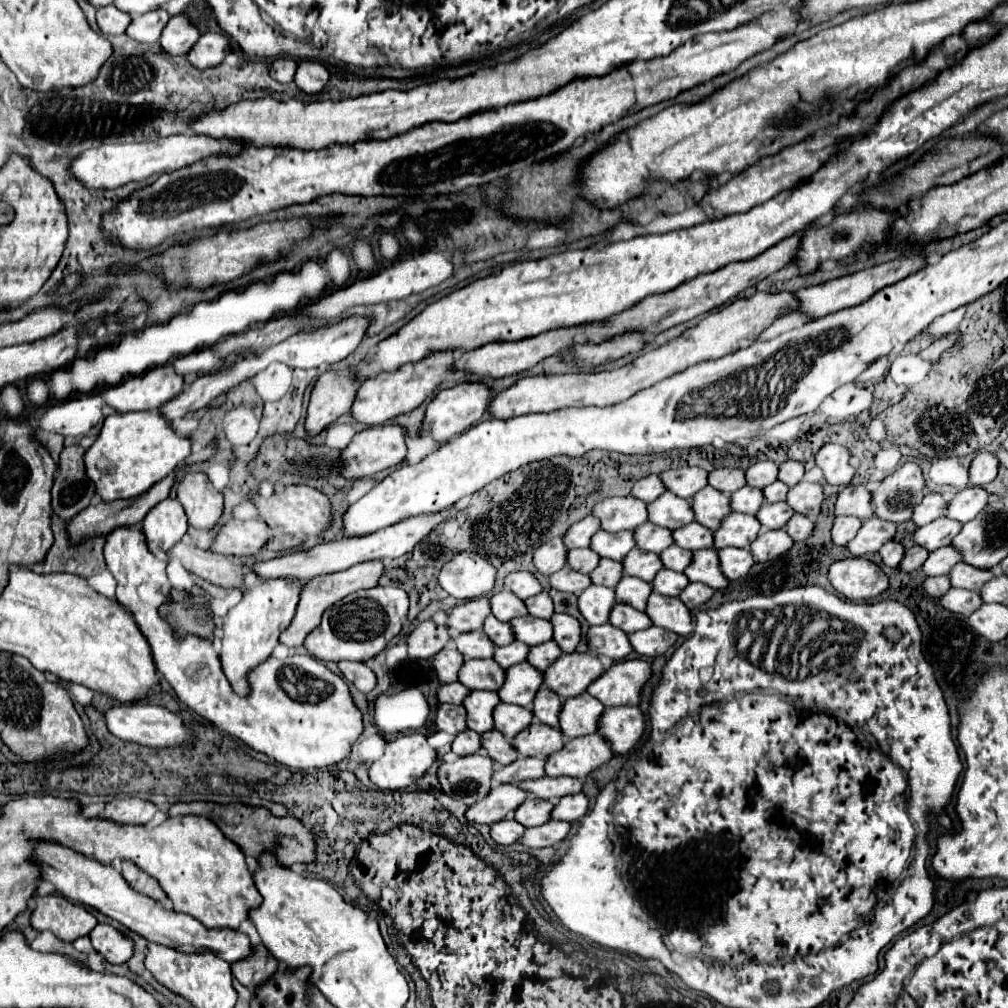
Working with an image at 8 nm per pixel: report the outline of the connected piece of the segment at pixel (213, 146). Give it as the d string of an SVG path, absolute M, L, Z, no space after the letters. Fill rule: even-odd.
M175 134L167 138L159 138L153 142L135 142L135 144L115 144L115 146L99 146L85 150L81 156L77 156L69 170L71 174L87 188L91 190L109 190L109 188L119 188L127 182L137 182L145 180L153 174L163 174L163 172L173 172L177 168L189 166L193 162L199 162L207 156L217 154L235 154L241 152L243 146L239 142L229 142L229 140L215 140L209 136L195 136L195 134Z

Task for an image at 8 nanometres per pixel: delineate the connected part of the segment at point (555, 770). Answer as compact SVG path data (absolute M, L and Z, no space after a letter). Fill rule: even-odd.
M599 734L579 736L567 740L561 750L547 756L545 774L547 776L571 776L571 778L585 778L591 770L599 768L601 764L609 762L613 752L605 738Z

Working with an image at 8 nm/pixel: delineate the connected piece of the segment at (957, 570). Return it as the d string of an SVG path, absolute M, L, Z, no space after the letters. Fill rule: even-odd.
M965 562L955 564L953 570L949 572L951 588L965 588L965 590L973 590L973 592L979 592L981 586L983 586L989 578L993 578L991 572L973 568L973 566L965 564Z

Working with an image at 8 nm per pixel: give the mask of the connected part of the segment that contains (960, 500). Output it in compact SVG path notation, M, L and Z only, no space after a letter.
M979 486L963 488L949 502L945 516L963 524L967 520L973 520L985 508L987 500L989 500L989 492L985 492L983 488Z

